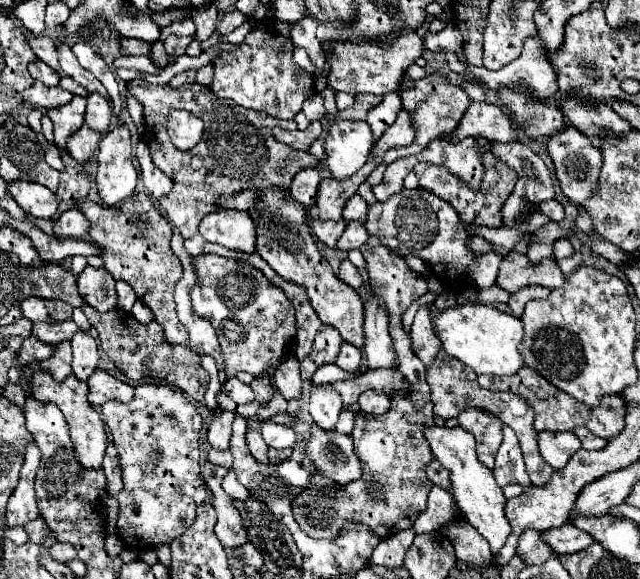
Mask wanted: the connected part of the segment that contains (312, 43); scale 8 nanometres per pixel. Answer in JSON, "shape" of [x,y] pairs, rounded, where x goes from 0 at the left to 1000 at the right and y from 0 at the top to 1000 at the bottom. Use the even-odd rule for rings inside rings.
{"shape":[[[472,31],[472,38],[463,38],[456,45],[456,73],[466,83],[475,83],[484,97],[484,107],[497,117],[497,124],[503,128],[503,114],[509,107],[500,69],[494,66],[494,48],[497,41],[488,31]]]}

